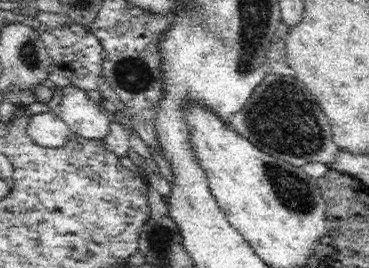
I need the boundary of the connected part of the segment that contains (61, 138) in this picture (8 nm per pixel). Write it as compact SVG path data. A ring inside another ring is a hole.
M52 111L31 116L27 132L38 145L47 148L62 147L75 136L68 124Z

